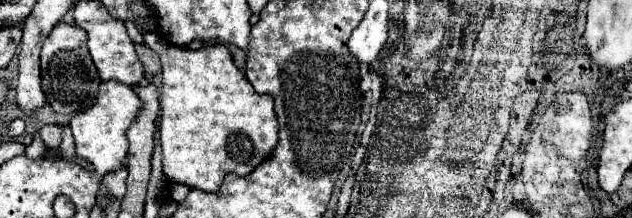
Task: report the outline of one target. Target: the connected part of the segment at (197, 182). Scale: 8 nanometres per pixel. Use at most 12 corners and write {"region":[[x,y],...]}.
{"region":[[224,45],[162,59],[164,175],[218,191],[278,143]]}

